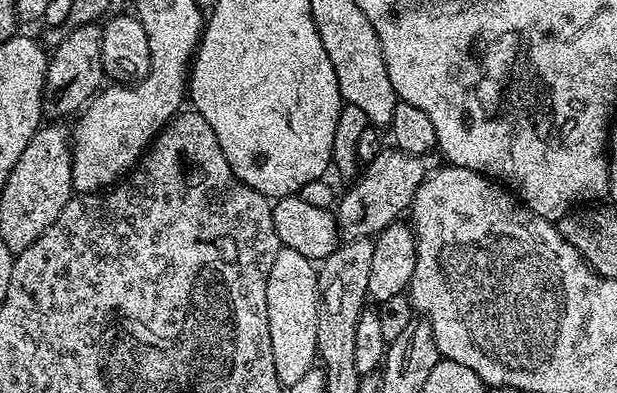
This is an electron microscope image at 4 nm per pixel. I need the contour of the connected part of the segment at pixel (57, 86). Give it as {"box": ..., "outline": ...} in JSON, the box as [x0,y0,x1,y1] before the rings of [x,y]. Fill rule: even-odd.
{"box":[43,23,105,118],"outline":[[[98,23],[86,24],[72,28],[66,34],[68,36],[56,46],[55,53],[50,53],[47,61],[47,81],[43,87],[43,114],[47,118],[74,117],[80,109],[90,104],[92,96],[105,84],[101,62],[102,27]]]}

